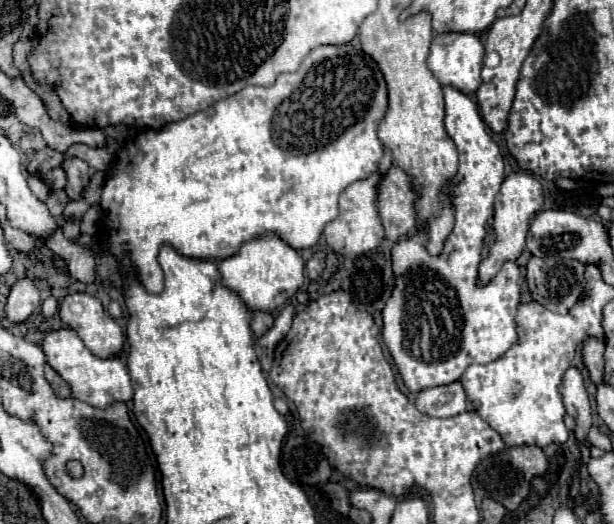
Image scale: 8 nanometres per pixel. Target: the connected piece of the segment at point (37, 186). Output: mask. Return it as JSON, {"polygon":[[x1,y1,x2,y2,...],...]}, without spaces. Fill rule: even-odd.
{"polygon":[[28,175,28,185,30,185,32,193,34,193,40,201,46,201,50,189,44,185,44,181,42,181,40,177,36,177,36,175]]}

